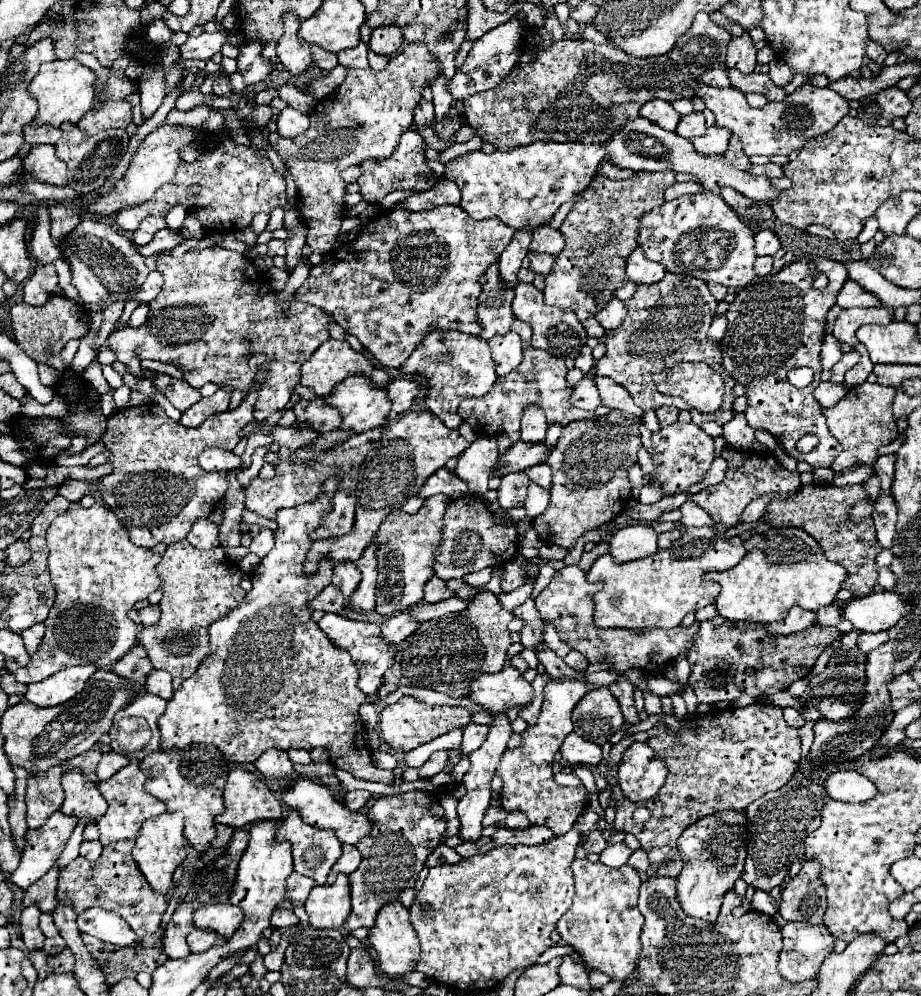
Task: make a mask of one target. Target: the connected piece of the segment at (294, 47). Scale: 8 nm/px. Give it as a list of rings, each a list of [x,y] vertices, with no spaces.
[[[285,14],[283,24],[285,32],[277,42],[277,58],[287,72],[297,76],[313,64],[309,44],[299,38],[299,18],[295,14]]]

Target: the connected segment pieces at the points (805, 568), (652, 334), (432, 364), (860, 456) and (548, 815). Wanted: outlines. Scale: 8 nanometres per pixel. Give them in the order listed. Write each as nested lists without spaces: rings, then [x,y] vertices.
[[[773,528],[765,534],[761,546],[747,552],[735,568],[707,574],[709,580],[721,584],[715,608],[723,618],[763,624],[783,620],[789,608],[797,604],[813,612],[829,606],[841,590],[845,576],[847,570],[835,562],[829,562],[815,538],[799,528]]]
[[[667,272],[659,284],[651,284],[651,286],[639,284],[635,296],[625,304],[629,308],[627,318],[621,322],[619,328],[609,330],[605,336],[607,354],[597,362],[597,368],[595,368],[597,376],[609,376],[611,380],[627,388],[635,404],[643,408],[643,412],[647,412],[649,410],[649,384],[654,384],[653,375],[661,372],[663,368],[671,368],[681,362],[707,362],[721,375],[724,381],[725,398],[723,398],[719,412],[701,414],[697,410],[691,410],[691,416],[697,426],[709,420],[721,426],[727,424],[731,416],[735,416],[733,412],[735,380],[721,366],[719,342],[711,342],[707,338],[707,326],[711,324],[717,312],[717,302],[711,296],[707,284],[687,274]]]
[[[433,330],[421,342],[419,348],[399,366],[403,374],[421,374],[429,382],[429,392],[425,396],[425,408],[433,412],[447,428],[459,428],[461,418],[457,414],[459,402],[475,396],[485,396],[493,386],[497,374],[491,360],[489,344],[479,340],[479,336],[463,332],[443,332]]]
[[[863,382],[859,384],[859,388],[849,388],[845,398],[839,400],[835,406],[823,410],[829,432],[839,440],[843,448],[831,466],[833,472],[841,472],[855,464],[875,464],[875,460],[879,458],[879,448],[891,444],[899,436],[891,410],[893,398],[895,398],[893,386]]]
[[[563,678],[563,680],[549,680],[549,684],[543,690],[543,706],[541,706],[541,716],[535,726],[529,726],[521,736],[523,742],[515,750],[505,750],[501,756],[501,764],[497,768],[497,774],[503,778],[503,788],[501,788],[501,806],[507,812],[513,810],[523,810],[531,824],[539,826],[549,826],[555,836],[563,836],[565,832],[571,830],[575,824],[577,816],[585,810],[585,796],[587,790],[585,786],[559,786],[553,780],[553,760],[563,744],[563,738],[573,732],[573,722],[571,722],[571,712],[575,704],[587,694],[587,684],[583,680],[575,678]]]

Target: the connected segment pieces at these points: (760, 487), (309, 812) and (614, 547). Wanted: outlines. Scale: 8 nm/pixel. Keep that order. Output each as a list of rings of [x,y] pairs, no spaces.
[[[725,446],[721,456],[727,460],[727,474],[725,474],[723,482],[717,484],[717,486],[705,488],[701,494],[695,494],[691,500],[695,504],[699,504],[711,516],[713,522],[723,524],[727,528],[733,528],[739,522],[741,512],[745,510],[745,506],[751,500],[757,500],[759,496],[765,496],[765,494],[771,494],[771,492],[793,494],[801,486],[799,472],[789,472],[771,454],[767,456],[767,454],[759,454],[759,452],[751,452],[751,450],[739,452],[739,450],[733,450],[733,448]]]
[[[297,776],[289,788],[281,794],[281,800],[291,808],[291,810],[297,810],[299,816],[303,816],[303,822],[305,824],[311,824],[311,826],[317,826],[317,828],[325,828],[325,830],[331,830],[335,828],[335,834],[337,838],[343,842],[343,844],[357,844],[359,838],[363,838],[369,828],[371,828],[371,822],[365,814],[359,814],[359,812],[351,812],[345,804],[341,804],[337,798],[333,798],[333,792],[311,780],[311,778],[303,778],[303,776]]]
[[[631,524],[615,530],[609,538],[609,554],[615,564],[639,560],[657,552],[657,534],[647,524]]]

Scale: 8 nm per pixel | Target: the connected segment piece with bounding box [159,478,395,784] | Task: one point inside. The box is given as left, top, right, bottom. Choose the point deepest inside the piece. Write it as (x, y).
(272, 678)

